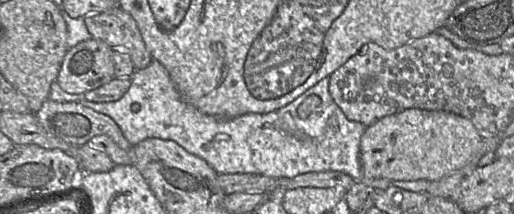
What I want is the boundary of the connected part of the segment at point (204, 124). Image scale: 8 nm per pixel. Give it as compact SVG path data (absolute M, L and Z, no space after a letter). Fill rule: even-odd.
M154 60L144 69L135 70L131 86L122 98L114 102L89 102L83 95L68 94L57 82L51 84L49 99L65 103L79 102L98 113L109 116L120 128L131 145L148 138L171 140L189 153L205 160L217 174L257 174L274 178L293 178L305 173L336 171L361 180L360 142L366 126L349 120L334 102L329 92L329 76L307 89L286 106L269 113L248 113L235 118L218 118L206 115L186 102L174 86L167 70ZM309 96L320 98L320 105L308 116L300 117L298 109Z

